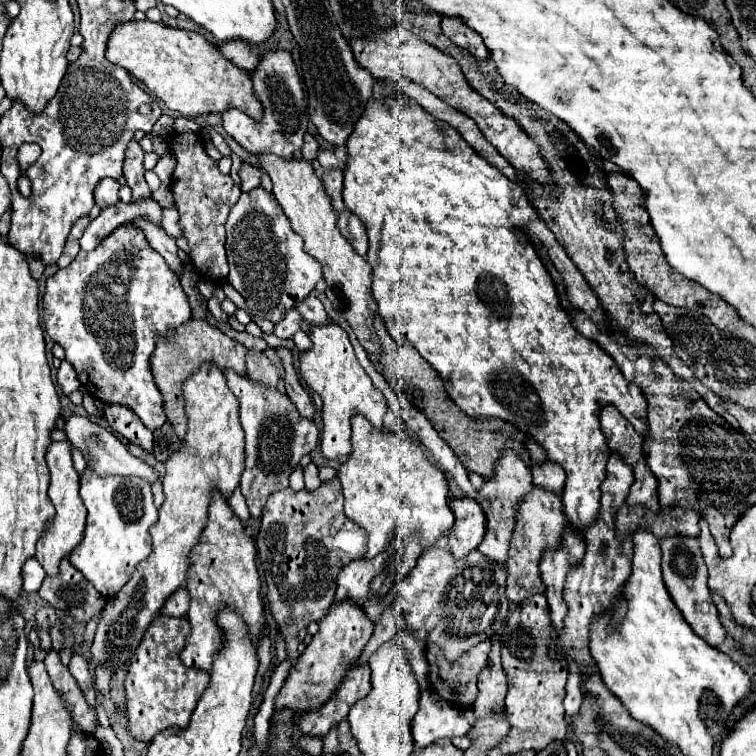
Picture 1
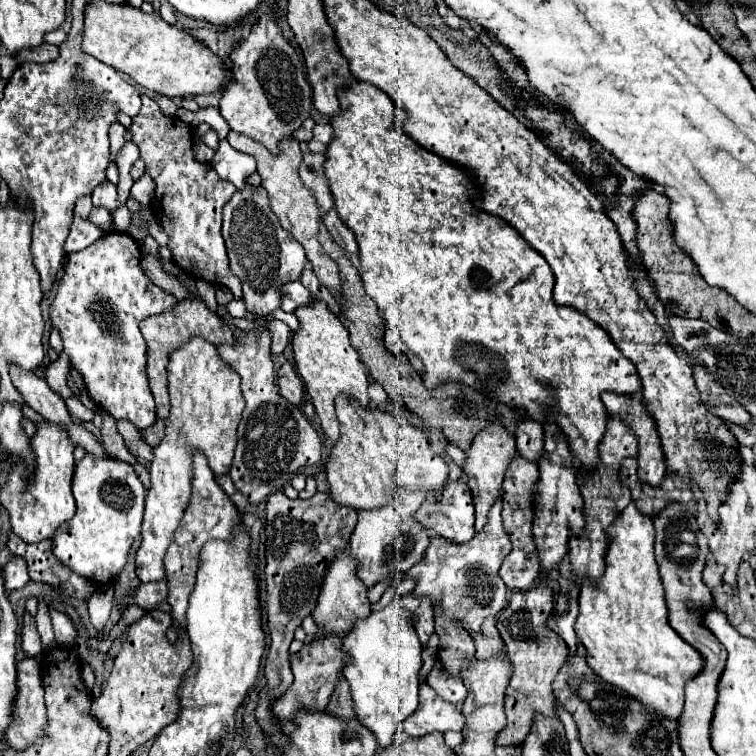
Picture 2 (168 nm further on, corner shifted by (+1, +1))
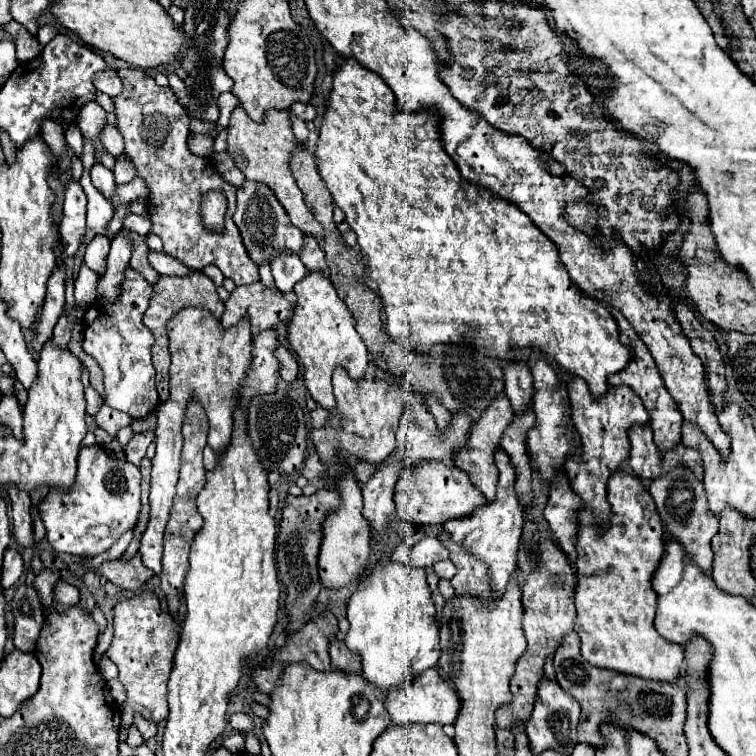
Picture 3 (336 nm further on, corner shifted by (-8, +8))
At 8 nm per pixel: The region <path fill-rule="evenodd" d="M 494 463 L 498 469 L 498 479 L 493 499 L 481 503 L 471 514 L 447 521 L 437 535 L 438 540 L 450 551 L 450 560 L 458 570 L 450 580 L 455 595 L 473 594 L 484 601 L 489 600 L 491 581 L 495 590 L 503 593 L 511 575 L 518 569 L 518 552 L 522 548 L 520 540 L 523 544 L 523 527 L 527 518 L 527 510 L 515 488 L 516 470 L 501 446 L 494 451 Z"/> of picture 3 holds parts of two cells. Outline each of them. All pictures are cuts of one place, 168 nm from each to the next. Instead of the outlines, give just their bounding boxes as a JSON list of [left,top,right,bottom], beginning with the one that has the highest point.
[[442,446,527,593],[438,529,489,600]]

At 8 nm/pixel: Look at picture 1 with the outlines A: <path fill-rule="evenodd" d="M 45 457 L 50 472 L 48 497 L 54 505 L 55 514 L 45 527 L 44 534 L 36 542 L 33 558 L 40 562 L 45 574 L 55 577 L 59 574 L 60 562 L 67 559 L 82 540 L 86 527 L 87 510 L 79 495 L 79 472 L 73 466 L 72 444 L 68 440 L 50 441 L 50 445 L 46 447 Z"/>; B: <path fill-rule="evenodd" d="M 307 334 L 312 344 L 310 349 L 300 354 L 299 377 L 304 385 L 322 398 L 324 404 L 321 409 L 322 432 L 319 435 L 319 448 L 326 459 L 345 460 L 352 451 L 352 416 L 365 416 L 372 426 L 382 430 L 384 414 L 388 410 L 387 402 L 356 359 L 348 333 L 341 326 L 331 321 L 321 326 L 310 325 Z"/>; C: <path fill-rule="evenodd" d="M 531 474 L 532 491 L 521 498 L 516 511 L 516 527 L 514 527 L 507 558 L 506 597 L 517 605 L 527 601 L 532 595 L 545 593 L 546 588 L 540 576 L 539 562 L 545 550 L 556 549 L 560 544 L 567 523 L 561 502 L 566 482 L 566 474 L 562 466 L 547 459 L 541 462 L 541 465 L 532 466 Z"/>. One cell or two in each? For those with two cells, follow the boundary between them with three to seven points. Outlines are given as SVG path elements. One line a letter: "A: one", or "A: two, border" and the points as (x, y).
A: one
B: one
C: two, border (533, 485), (547, 489), (560, 495)

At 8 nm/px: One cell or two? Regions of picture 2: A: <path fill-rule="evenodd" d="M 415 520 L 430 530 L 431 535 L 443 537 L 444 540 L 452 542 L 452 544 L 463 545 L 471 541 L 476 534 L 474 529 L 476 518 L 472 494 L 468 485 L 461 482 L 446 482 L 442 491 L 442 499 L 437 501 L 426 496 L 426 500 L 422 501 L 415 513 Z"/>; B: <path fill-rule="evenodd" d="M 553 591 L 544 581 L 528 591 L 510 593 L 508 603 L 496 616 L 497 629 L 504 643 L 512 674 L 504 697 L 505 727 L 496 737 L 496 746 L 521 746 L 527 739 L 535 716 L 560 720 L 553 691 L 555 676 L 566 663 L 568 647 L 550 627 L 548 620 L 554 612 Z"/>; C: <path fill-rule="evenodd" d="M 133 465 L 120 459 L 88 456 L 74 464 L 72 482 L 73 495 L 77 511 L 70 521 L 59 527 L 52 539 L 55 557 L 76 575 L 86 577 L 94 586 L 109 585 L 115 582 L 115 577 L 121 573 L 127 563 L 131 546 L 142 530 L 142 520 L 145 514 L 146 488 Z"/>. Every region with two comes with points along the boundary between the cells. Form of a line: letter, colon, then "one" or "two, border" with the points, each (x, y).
A: one
B: one
C: one

